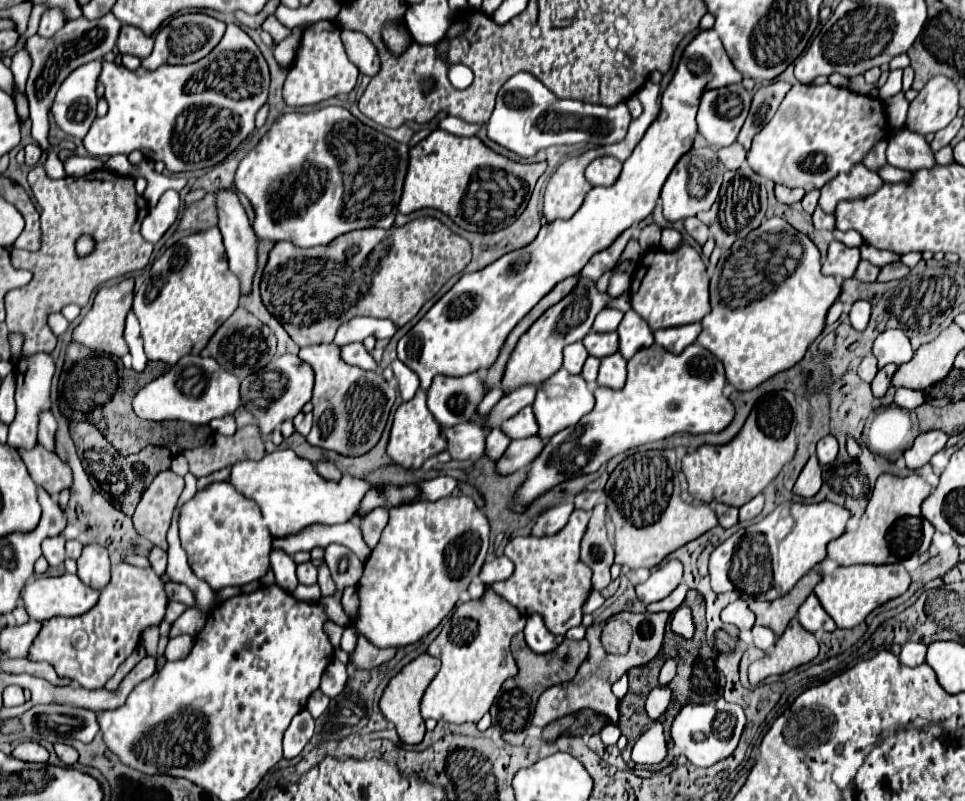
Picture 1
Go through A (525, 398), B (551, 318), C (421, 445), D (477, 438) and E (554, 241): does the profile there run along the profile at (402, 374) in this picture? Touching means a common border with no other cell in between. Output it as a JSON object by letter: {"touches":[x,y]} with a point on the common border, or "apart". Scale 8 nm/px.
{"A":"apart","B":"apart","C":{"touches":[413,396]},"D":"apart","E":{"touches":[411,369]}}

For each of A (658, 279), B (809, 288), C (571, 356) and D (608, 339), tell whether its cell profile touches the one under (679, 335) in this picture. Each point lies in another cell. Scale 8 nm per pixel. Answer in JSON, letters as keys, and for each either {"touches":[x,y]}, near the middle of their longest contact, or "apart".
{"A":{"touches":[677,326]},"B":{"touches":[700,331]},"C":"apart","D":"apart"}

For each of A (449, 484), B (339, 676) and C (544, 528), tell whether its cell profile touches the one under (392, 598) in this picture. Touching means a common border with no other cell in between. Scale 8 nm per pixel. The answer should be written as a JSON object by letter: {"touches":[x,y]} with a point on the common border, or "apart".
{"A":{"touches":[436,499]},"B":"apart","C":"apart"}

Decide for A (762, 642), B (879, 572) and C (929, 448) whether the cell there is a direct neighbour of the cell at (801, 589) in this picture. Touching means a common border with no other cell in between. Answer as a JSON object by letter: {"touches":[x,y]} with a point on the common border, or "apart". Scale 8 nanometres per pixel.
{"A":{"touches":[768,628]},"B":{"touches":[817,584]},"C":"apart"}

